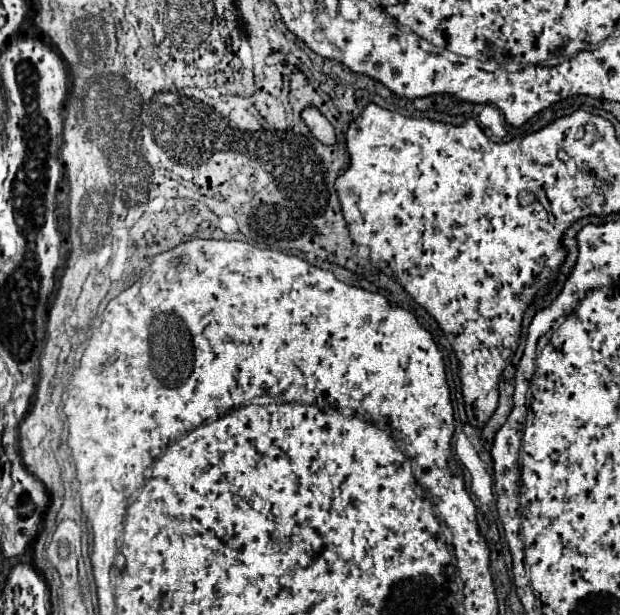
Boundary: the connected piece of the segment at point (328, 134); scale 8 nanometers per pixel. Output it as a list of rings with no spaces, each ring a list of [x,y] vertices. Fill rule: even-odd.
[[[313,107],[305,109],[301,113],[301,119],[305,121],[305,125],[309,127],[309,131],[323,143],[323,145],[335,145],[335,131],[333,125]]]

